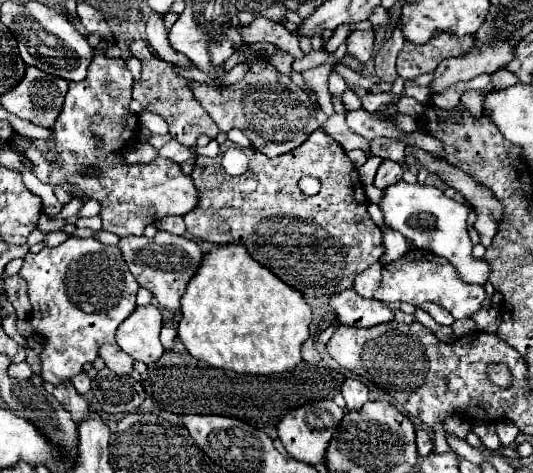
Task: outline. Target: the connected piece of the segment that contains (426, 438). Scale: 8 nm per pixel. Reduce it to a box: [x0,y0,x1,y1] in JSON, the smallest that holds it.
[416,428,434,456]

